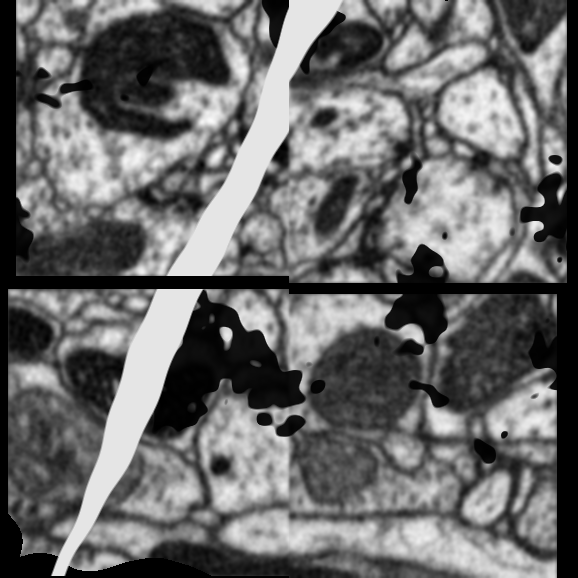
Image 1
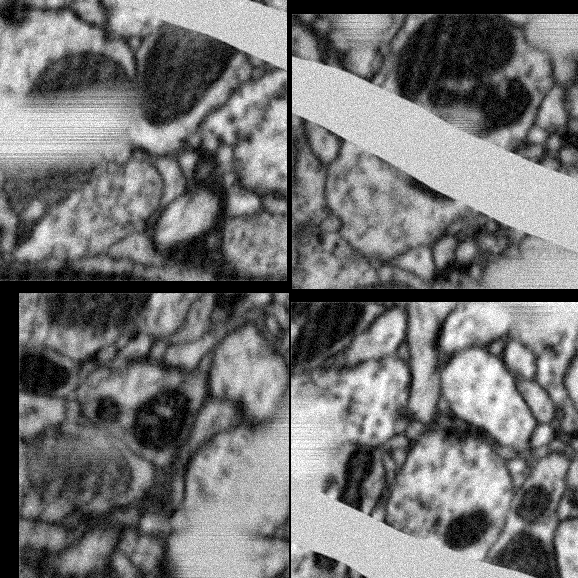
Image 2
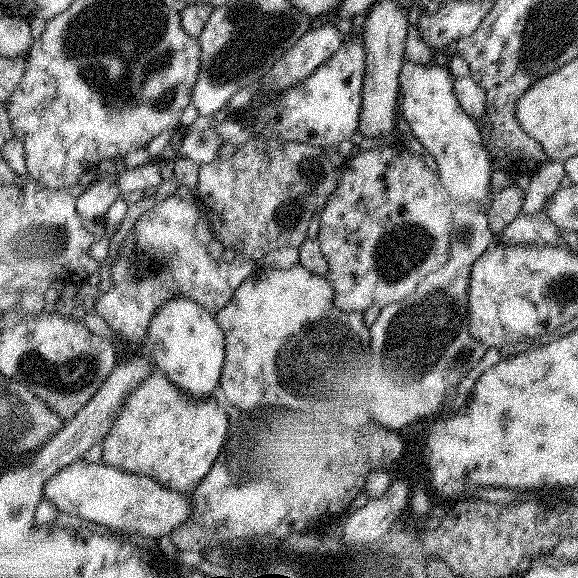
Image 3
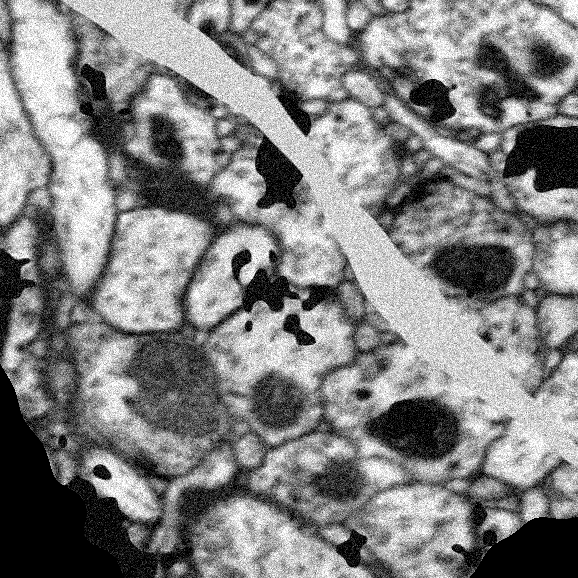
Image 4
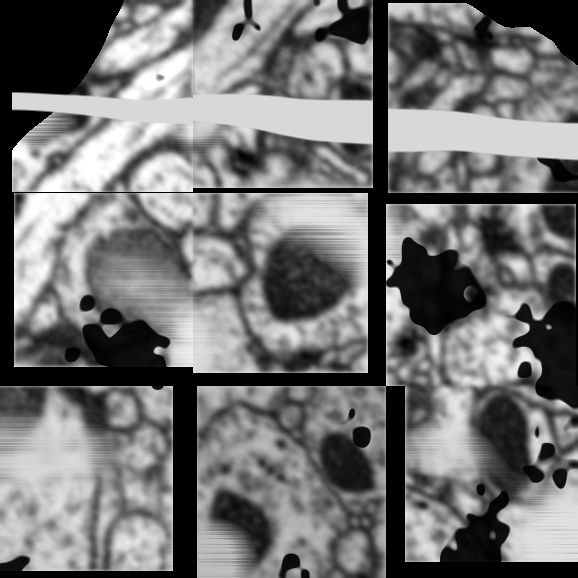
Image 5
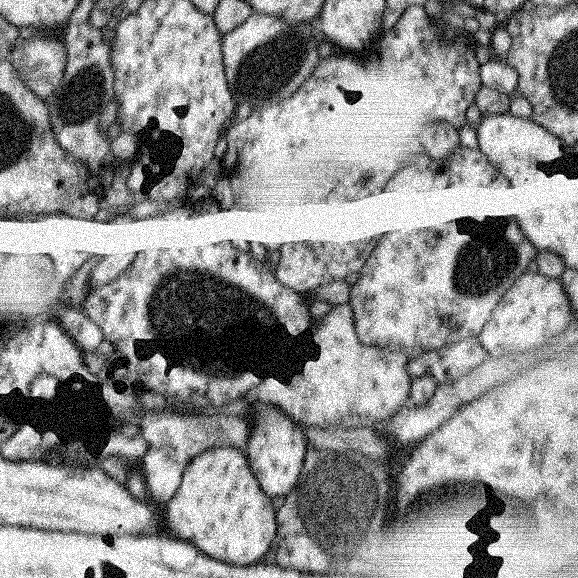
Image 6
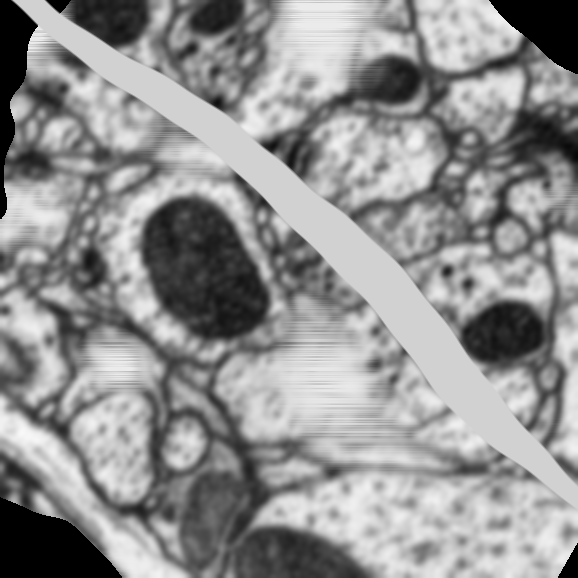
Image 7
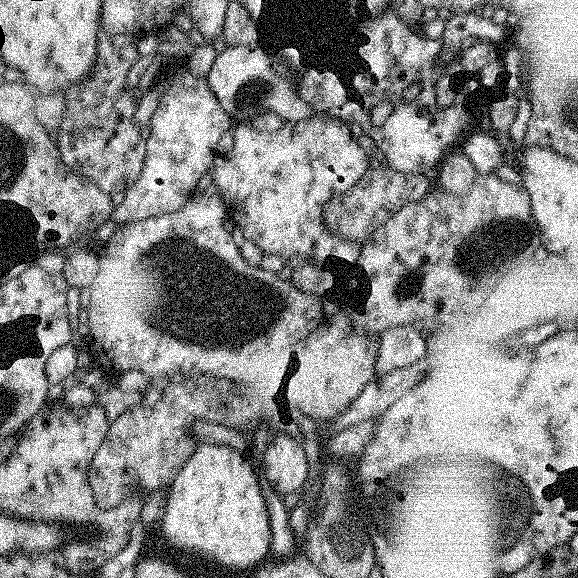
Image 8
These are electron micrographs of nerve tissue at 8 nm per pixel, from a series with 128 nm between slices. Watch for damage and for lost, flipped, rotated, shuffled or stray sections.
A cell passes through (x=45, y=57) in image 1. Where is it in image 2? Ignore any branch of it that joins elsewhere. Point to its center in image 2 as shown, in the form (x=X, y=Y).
(x=364, y=60)

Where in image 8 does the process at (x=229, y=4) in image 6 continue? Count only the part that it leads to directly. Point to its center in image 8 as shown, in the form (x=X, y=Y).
(x=240, y=29)

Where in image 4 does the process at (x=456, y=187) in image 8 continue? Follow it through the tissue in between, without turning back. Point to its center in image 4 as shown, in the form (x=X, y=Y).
(x=558, y=320)

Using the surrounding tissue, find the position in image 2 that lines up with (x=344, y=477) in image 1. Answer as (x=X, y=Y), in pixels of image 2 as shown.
(x=49, y=180)

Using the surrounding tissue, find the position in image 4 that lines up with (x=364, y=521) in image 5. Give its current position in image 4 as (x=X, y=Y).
(x=540, y=294)

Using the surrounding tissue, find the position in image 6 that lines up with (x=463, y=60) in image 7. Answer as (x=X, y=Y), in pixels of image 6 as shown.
(x=319, y=5)

